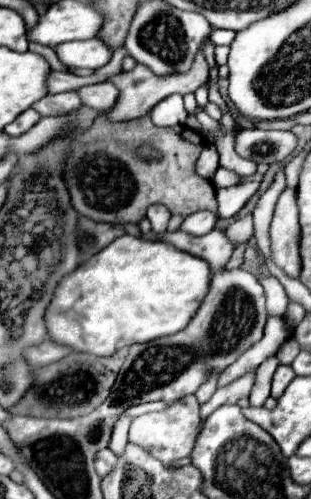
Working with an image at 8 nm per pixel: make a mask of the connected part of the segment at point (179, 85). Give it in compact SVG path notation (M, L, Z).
M197 54L197 60L193 62L193 68L181 76L153 76L153 72L149 72L149 68L145 68L143 64L137 64L131 72L121 72L117 76L113 76L111 80L117 84L117 88L121 88L121 100L117 100L117 108L113 108L113 112L107 112L107 116L111 120L135 120L139 116L145 116L157 102L161 102L163 98L171 96L171 94L189 94L195 92L199 86L203 86L209 78L209 66L203 58L203 54Z

